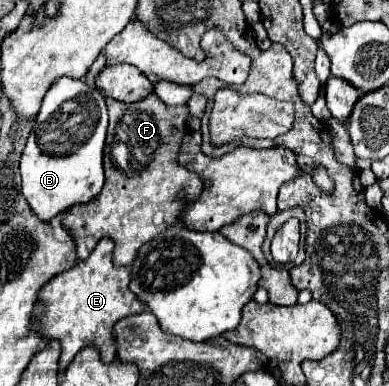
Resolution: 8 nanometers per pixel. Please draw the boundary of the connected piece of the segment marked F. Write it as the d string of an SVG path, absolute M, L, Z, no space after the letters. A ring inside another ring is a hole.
M150 94L150 98L136 104L124 104L106 96L106 106L110 124L104 150L106 182L102 194L86 206L68 210L62 226L70 230L80 260L90 256L100 238L110 236L116 244L112 258L114 266L128 266L140 246L178 222L182 210L178 192L184 190L186 200L198 198L202 192L202 178L174 162L182 134L186 132L186 106L166 106L156 94Z

